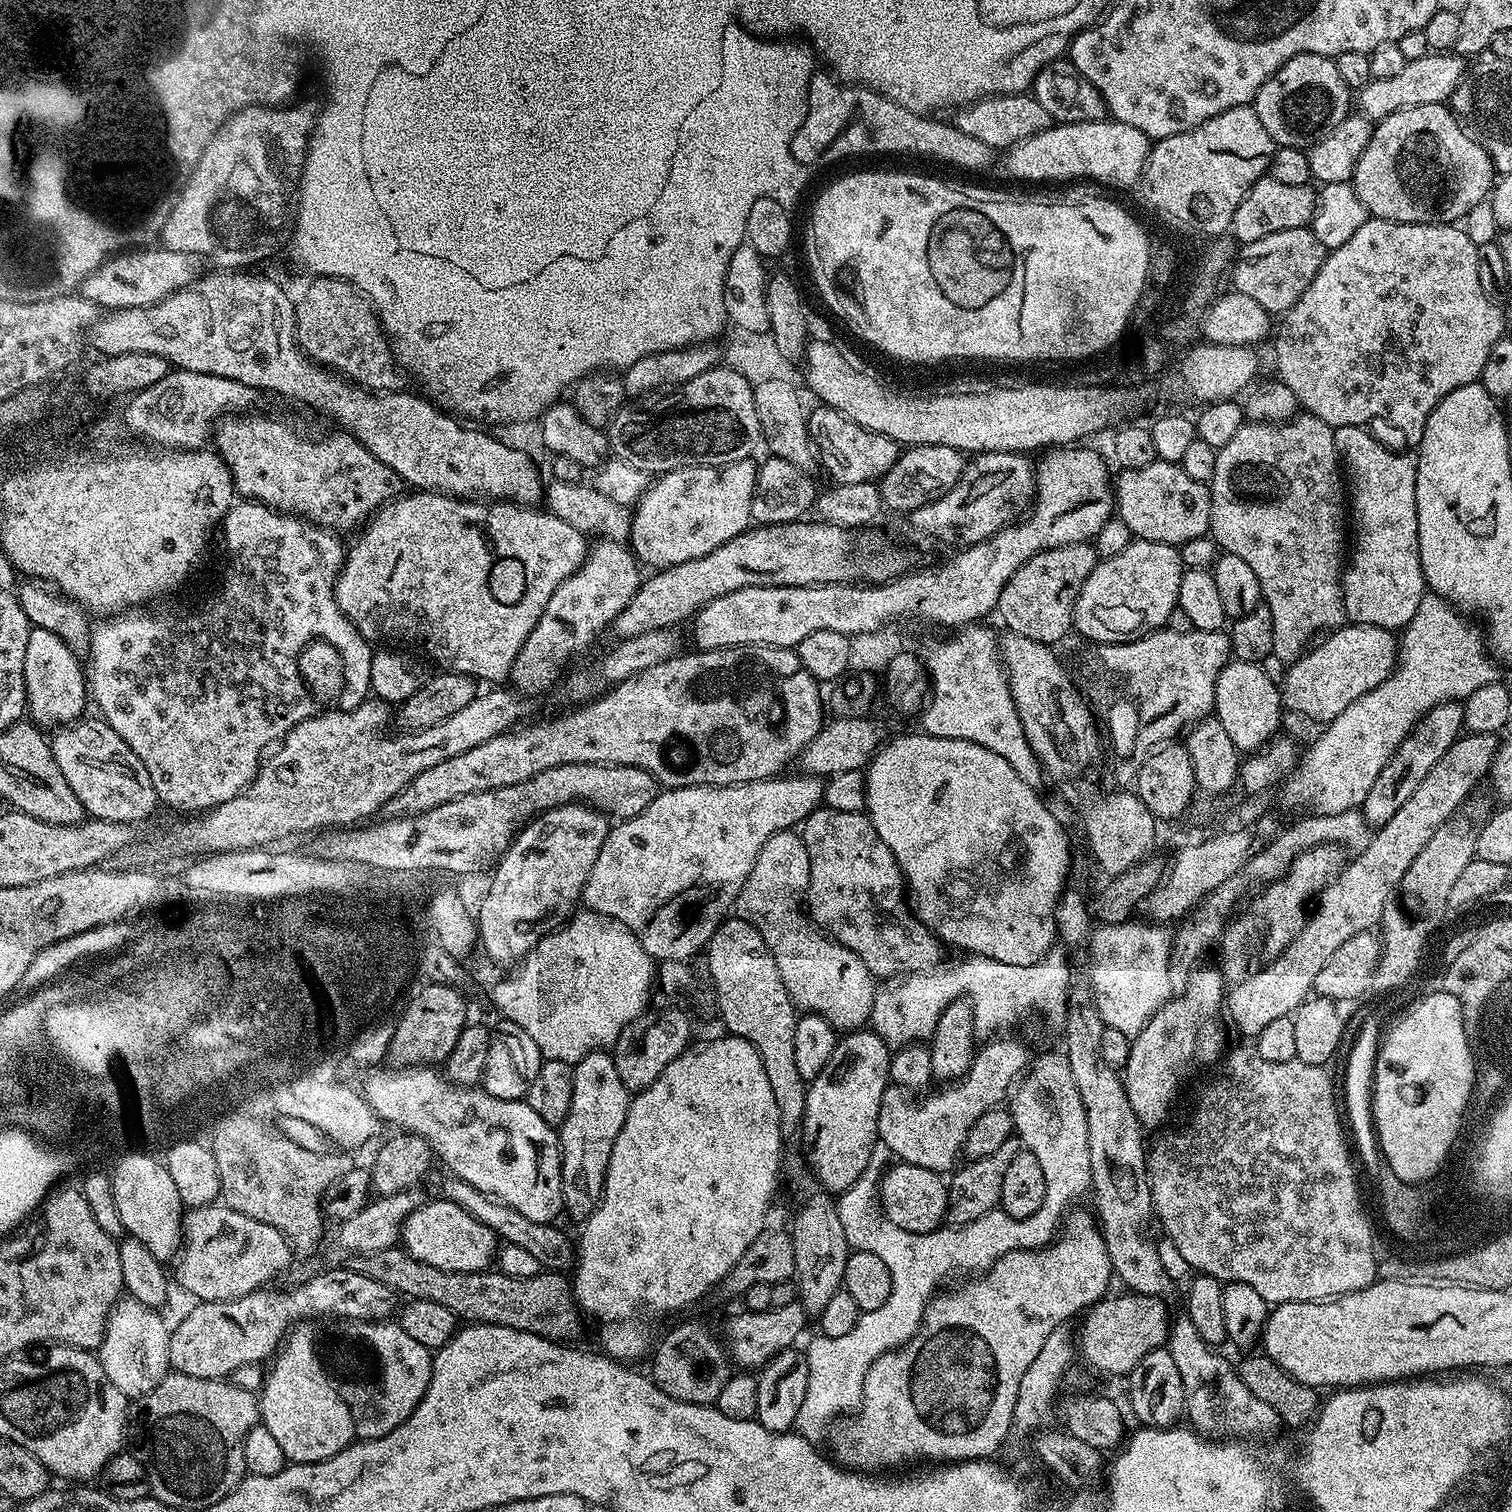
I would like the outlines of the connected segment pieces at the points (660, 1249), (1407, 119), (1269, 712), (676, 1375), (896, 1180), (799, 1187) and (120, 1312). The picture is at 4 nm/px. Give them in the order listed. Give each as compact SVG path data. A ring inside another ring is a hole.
M724 1034L721 1040L708 1040L705 1044L693 1043L684 1049L684 1053L650 1086L631 1097L626 1122L622 1122L622 1130L618 1130L618 1138L614 1142L614 1150L610 1154L610 1162L604 1179L604 1194L600 1197L600 1205L594 1210L589 1220L583 1221L584 1233L578 1240L578 1259L574 1264L576 1277L571 1277L572 1293L576 1296L576 1306L581 1313L596 1316L600 1325L596 1328L596 1336L600 1339L599 1351L612 1360L621 1362L636 1362L649 1355L650 1345L653 1343L652 1328L648 1323L655 1316L664 1316L667 1312L680 1312L691 1306L695 1300L711 1293L717 1284L738 1266L738 1260L746 1250L765 1231L764 1219L768 1216L768 1203L776 1192L776 1183L782 1176L782 1152L780 1156L780 1119L778 1106L774 1106L774 1093L770 1090L770 1082L766 1079L766 1070L762 1070L762 1058L754 1046L742 1038L731 1034Z
M1443 103L1410 106L1379 121L1350 183L1369 217L1403 224L1456 224L1489 199L1497 176L1479 139Z
M1233 659L1218 674L1214 716L1241 753L1252 754L1263 749L1279 733L1276 731L1280 728L1280 712L1282 705L1277 681L1269 677L1260 664Z
M696 1320L670 1329L665 1334L664 1341L660 1345L657 1343L651 1353L650 1378L663 1392L670 1394L670 1398L687 1404L715 1405L718 1394L722 1394L722 1386L726 1386L730 1375L730 1357L721 1337L717 1336Z
M903 1162L893 1163L893 1168L880 1180L878 1207L898 1230L910 1230L910 1234L930 1234L945 1223L948 1215L948 1186L939 1172L931 1172L922 1166Z
M799 1151L787 1153L786 1172L793 1176L796 1196L800 1205L796 1208L796 1217L792 1220L790 1235L794 1246L794 1283L798 1293L798 1303L804 1307L809 1317L818 1318L822 1310L830 1303L834 1294L842 1291L849 1247L846 1234L842 1230L842 1221L838 1219L836 1200L825 1192L806 1169L803 1155Z
M121 1298L108 1316L104 1340L98 1349L98 1359L106 1378L122 1390L129 1398L147 1396L162 1378L168 1375L169 1325L164 1325L161 1313L154 1308L142 1306L142 1302L131 1298Z

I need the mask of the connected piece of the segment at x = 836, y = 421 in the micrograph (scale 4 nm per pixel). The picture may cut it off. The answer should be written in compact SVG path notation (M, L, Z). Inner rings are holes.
M816 406L808 412L808 438L818 457L819 467L836 484L876 482L885 476L902 453L901 445L884 434L871 432L846 419L838 410Z

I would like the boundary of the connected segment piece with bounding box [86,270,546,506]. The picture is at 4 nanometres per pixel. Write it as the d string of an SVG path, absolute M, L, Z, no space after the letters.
M216 270L213 276L201 275L199 278L187 284L182 290L170 293L165 300L158 302L154 306L146 306L145 308L118 308L109 311L107 314L101 315L96 323L91 328L87 329L86 340L89 345L92 344L100 351L101 357L117 356L118 354L158 354L158 358L166 358L169 365L173 369L185 368L191 372L198 374L214 374L218 378L234 378L234 382L242 382L242 386L250 386L259 390L261 393L273 392L276 396L285 396L288 400L293 400L296 404L305 404L308 408L313 408L316 412L321 412L324 416L329 416L336 423L337 429L343 430L348 435L358 441L362 446L366 446L366 450L370 450L370 454L374 454L374 458L378 458L386 466L390 466L390 470L394 470L394 474L398 474L405 485L411 486L416 490L435 490L444 493L445 496L455 496L461 500L479 501L483 498L488 502L511 502L521 506L536 506L545 499L546 484L545 481L540 481L540 472L536 469L536 464L523 452L520 448L511 448L508 444L503 444L500 440L495 440L492 436L487 436L484 432L479 432L479 427L468 426L472 428L463 428L459 424L461 421L455 415L449 414L439 407L436 407L432 402L426 399L423 395L410 396L401 390L385 390L383 392L370 392L362 388L356 387L354 384L348 383L342 376L337 376L335 372L320 367L310 359L306 353L301 350L296 342L296 304L294 300L284 293L284 288L280 284L275 284L272 280L266 280L262 276L251 276L251 271L248 270Z

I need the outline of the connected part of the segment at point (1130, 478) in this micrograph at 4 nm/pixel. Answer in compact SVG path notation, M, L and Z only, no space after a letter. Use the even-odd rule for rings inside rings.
M1155 460L1150 466L1125 468L1119 474L1114 480L1114 512L1130 526L1135 539L1179 546L1190 542L1190 538L1209 535L1212 527L1209 485L1194 482L1179 464Z

